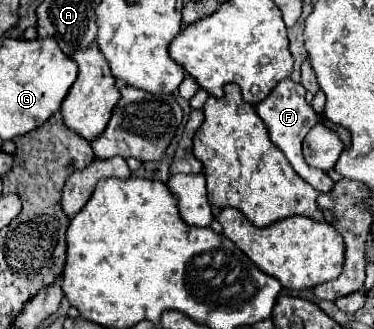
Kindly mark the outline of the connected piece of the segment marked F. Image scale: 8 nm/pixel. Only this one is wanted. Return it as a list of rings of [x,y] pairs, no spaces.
[[[283,79],[277,83],[277,87],[267,95],[267,99],[263,99],[259,105],[257,105],[257,113],[259,117],[263,119],[263,123],[267,125],[267,131],[269,131],[269,137],[271,141],[283,151],[283,155],[287,157],[287,161],[291,163],[291,167],[295,169],[295,173],[305,179],[307,183],[311,183],[319,193],[329,193],[333,189],[333,181],[331,177],[321,171],[321,169],[315,169],[315,167],[309,167],[303,159],[303,153],[301,153],[301,147],[303,147],[303,139],[307,137],[309,129],[313,125],[317,125],[321,121],[321,117],[313,111],[313,107],[307,103],[305,99],[305,89],[291,81],[291,79]]]

